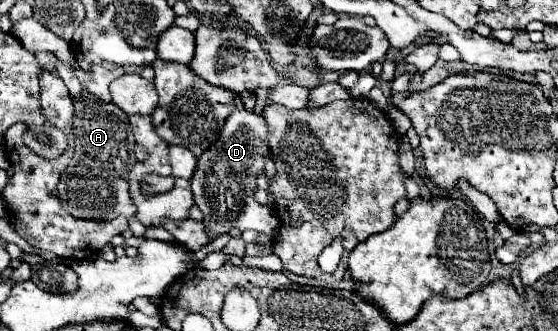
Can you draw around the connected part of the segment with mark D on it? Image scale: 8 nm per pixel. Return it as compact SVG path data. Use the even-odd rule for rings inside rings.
M243 109L227 119L219 139L211 145L211 149L207 149L199 157L199 165L191 179L191 187L193 193L203 193L203 205L199 207L205 207L205 227L209 233L223 235L229 233L231 227L239 227L241 231L253 229L269 237L275 235L279 227L275 211L259 205L253 199L257 171L265 167L265 153L269 153L267 137L269 131L263 117Z

